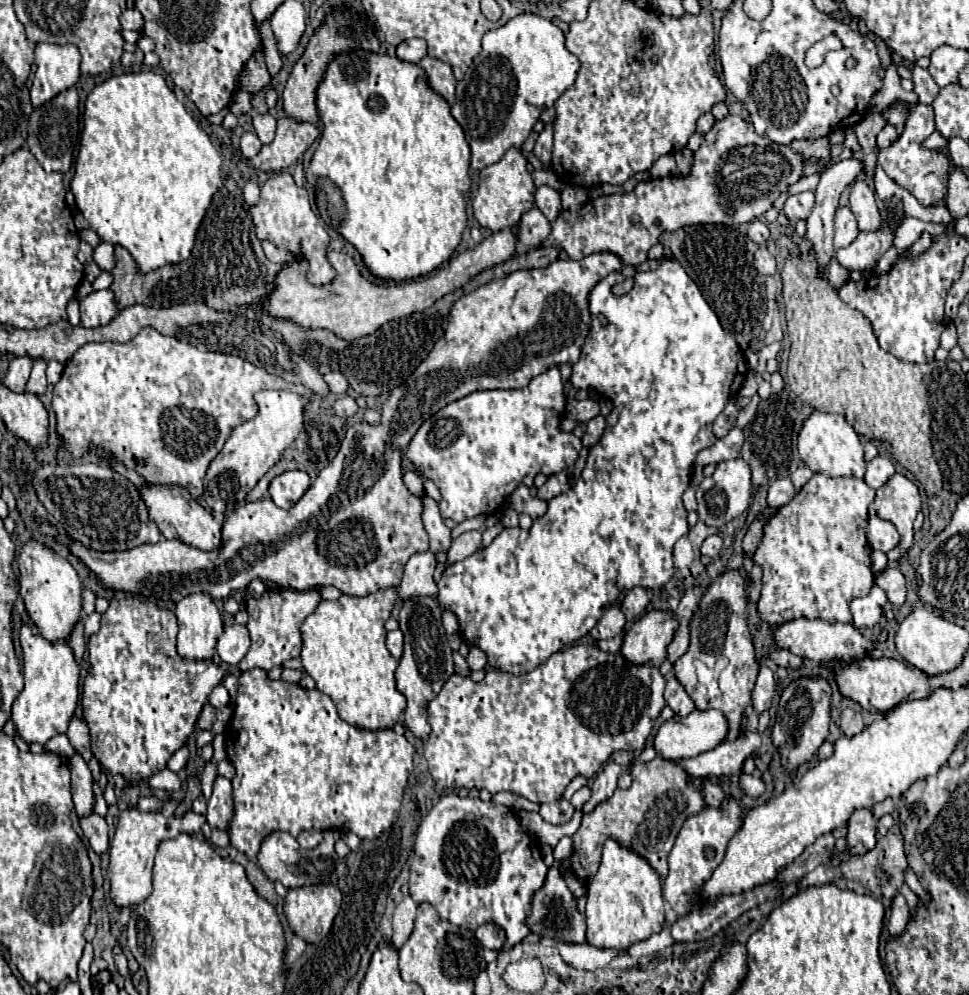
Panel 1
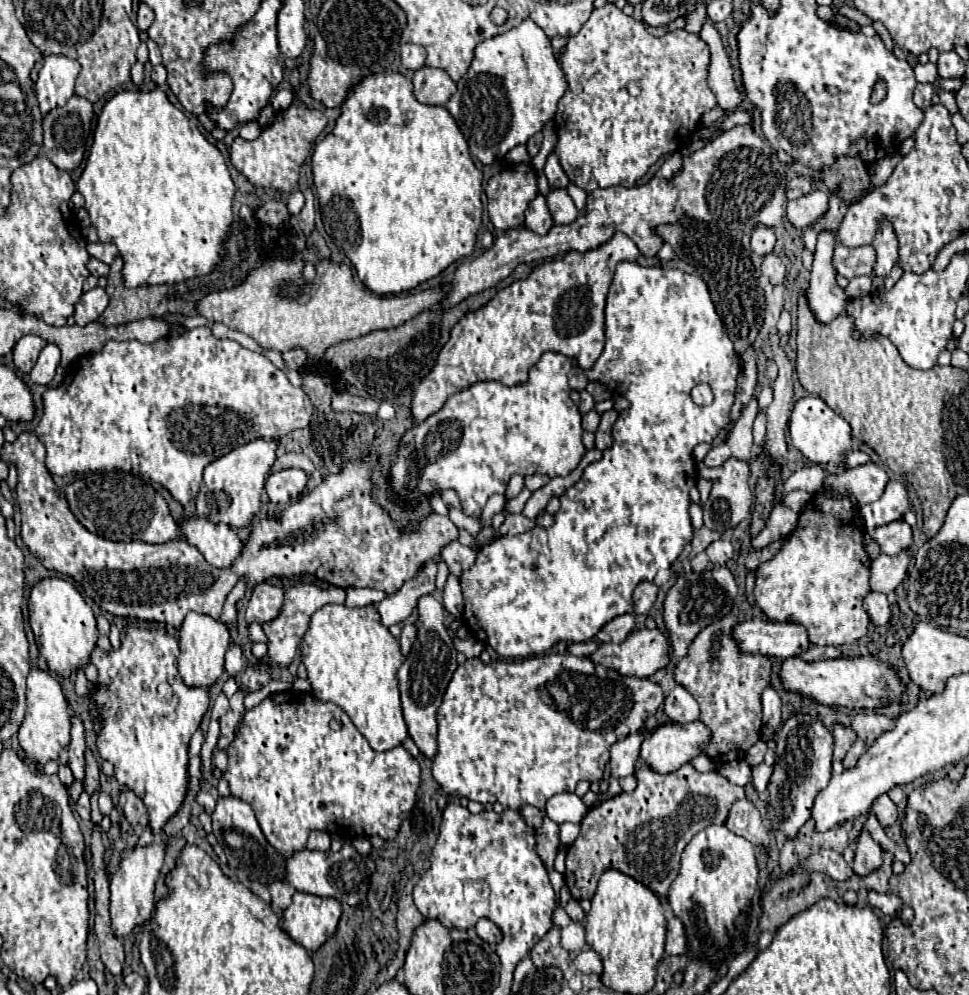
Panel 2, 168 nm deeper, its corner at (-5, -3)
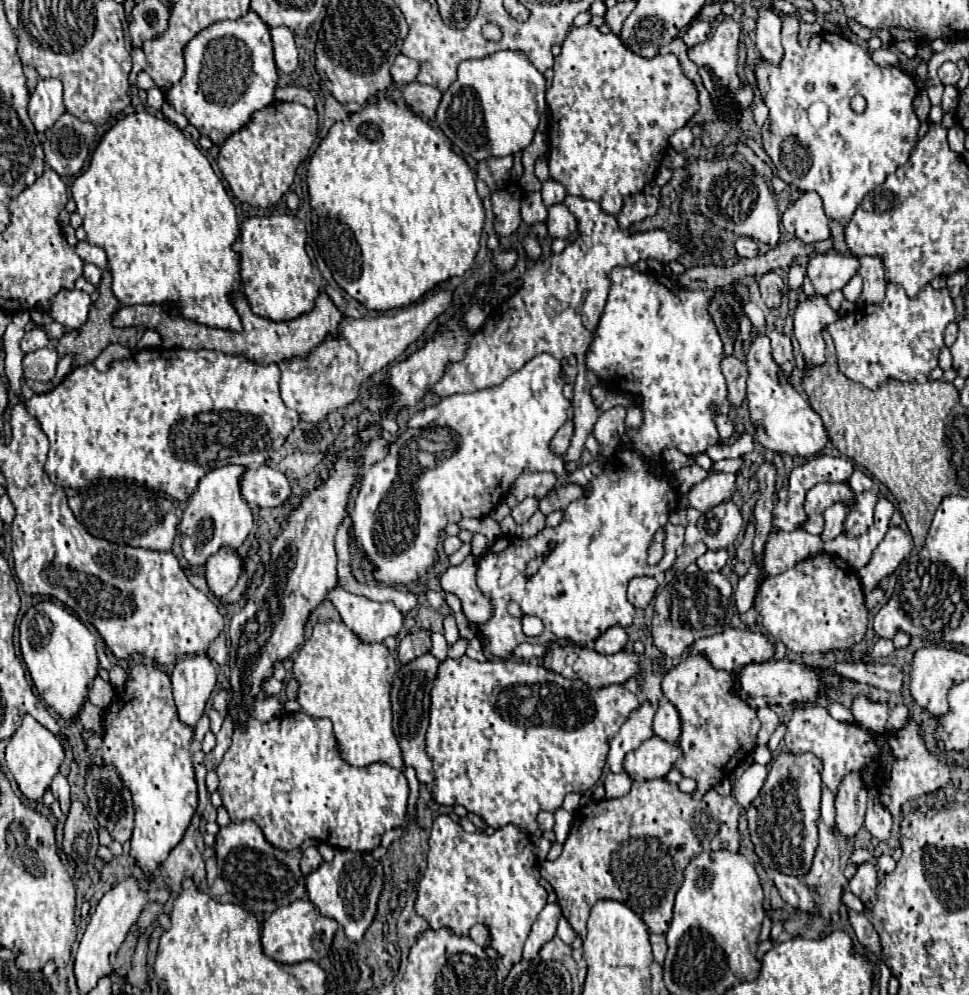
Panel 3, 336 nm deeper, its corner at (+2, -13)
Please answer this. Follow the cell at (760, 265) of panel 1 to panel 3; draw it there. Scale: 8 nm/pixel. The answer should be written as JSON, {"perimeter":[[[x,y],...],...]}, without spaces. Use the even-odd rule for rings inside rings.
{"perimeter":[[[769,271],[759,279],[759,289],[761,289],[761,297],[767,303],[767,307],[779,307],[785,283],[775,271]]]}

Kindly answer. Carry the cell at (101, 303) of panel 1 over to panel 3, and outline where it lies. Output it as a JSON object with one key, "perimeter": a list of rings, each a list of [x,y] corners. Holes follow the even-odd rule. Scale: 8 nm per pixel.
{"perimeter":[[[59,291],[51,301],[51,317],[61,323],[67,331],[79,329],[91,309],[91,297],[83,291]]]}

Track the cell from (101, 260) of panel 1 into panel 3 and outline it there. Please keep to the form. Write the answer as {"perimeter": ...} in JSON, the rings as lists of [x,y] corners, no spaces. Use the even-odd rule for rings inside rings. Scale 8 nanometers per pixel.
{"perimeter":[[[79,241],[77,247],[75,247],[75,253],[85,261],[85,263],[93,263],[97,265],[99,269],[105,269],[107,265],[107,255],[103,253],[103,249],[95,247],[95,245],[89,245],[87,241]]]}

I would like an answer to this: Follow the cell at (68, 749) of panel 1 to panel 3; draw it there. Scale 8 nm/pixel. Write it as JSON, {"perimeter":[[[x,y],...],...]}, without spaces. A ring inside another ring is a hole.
{"perimeter":[[[61,773],[55,775],[55,779],[51,783],[51,791],[59,799],[63,815],[67,815],[67,811],[69,811],[69,783],[67,783],[67,779]]]}

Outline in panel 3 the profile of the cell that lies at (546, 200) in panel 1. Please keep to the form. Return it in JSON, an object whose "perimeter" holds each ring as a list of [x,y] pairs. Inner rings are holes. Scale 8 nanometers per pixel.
{"perimeter":[[[555,203],[555,205],[549,207],[547,229],[549,229],[549,235],[553,239],[557,239],[557,237],[567,239],[569,233],[575,231],[575,227],[577,227],[577,221],[575,221],[571,211],[563,203]]]}

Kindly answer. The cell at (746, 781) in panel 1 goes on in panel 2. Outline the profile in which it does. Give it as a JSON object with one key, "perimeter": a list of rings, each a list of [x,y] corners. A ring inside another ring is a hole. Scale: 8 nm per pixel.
{"perimeter":[[[690,763],[682,765],[678,771],[668,775],[658,775],[648,767],[646,769],[638,767],[634,771],[634,777],[638,779],[638,787],[632,793],[604,799],[598,805],[588,809],[588,813],[580,823],[580,835],[568,847],[564,881],[576,901],[592,899],[600,875],[608,869],[616,869],[616,871],[622,871],[624,875],[630,875],[634,881],[646,885],[650,891],[658,895],[662,903],[666,903],[670,883],[676,879],[680,869],[680,855],[684,847],[690,843],[690,839],[698,831],[706,829],[708,825],[724,825],[724,817],[728,817],[732,803],[738,799],[744,799],[742,787],[730,785],[716,771],[698,773]]]}

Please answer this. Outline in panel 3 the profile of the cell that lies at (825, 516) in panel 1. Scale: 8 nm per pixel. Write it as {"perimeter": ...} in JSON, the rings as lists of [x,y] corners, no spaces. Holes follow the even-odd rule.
{"perimeter":[[[819,553],[799,561],[777,577],[767,577],[759,585],[753,607],[761,615],[763,627],[793,653],[825,653],[851,649],[865,637],[867,607],[861,581],[841,557]]]}

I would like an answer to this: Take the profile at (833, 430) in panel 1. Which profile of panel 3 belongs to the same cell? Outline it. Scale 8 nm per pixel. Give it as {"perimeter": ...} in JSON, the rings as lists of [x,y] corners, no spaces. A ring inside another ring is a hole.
{"perimeter":[[[757,335],[747,349],[749,379],[747,379],[747,401],[751,421],[755,425],[755,439],[777,453],[785,453],[791,457],[813,457],[827,443],[829,435],[823,427],[821,417],[811,409],[811,405],[789,385],[783,371],[775,365],[771,357],[771,347],[765,335]]]}

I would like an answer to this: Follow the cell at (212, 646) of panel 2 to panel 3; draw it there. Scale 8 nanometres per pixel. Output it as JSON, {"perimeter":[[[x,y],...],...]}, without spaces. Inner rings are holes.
{"perimeter":[[[187,655],[177,661],[171,673],[173,697],[179,719],[189,727],[195,727],[195,723],[201,719],[215,681],[217,671],[207,655]]]}

